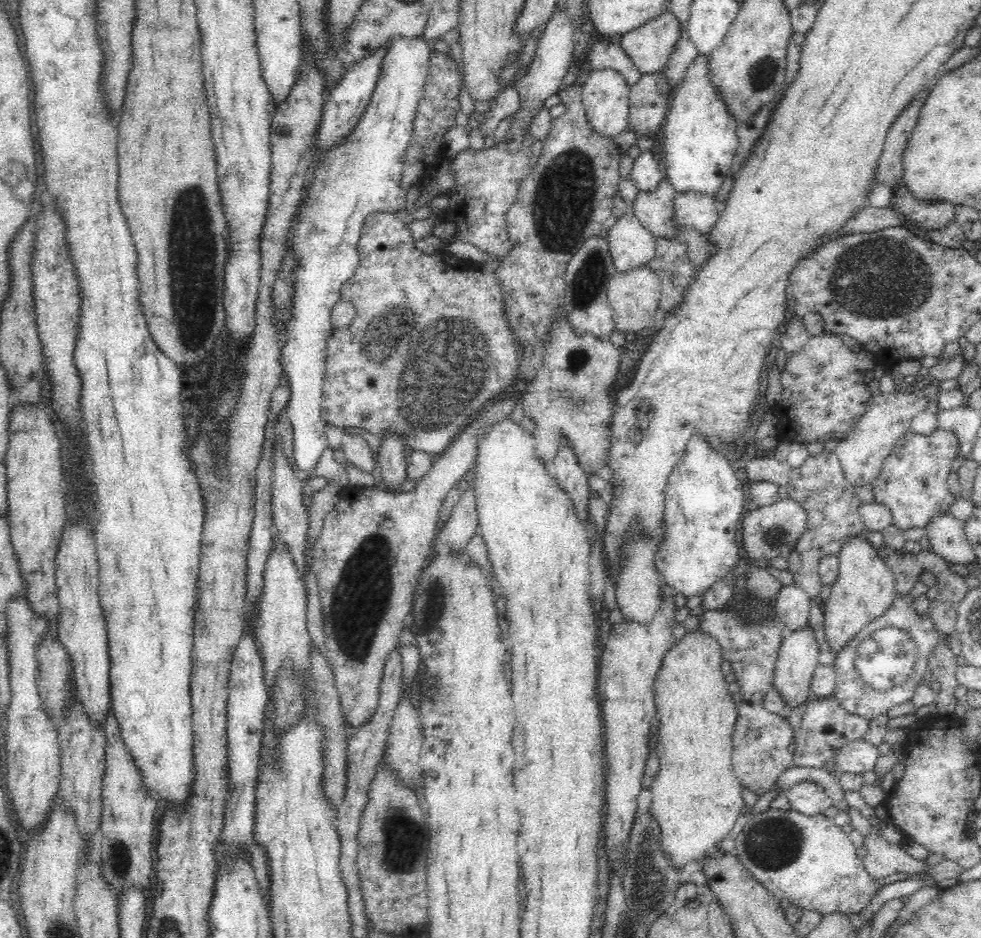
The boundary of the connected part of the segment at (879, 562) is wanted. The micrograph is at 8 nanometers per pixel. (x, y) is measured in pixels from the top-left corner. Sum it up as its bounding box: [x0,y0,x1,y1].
[821,532,895,652]

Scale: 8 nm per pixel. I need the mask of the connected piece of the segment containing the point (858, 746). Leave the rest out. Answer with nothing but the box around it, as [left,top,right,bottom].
[835,739,879,774]

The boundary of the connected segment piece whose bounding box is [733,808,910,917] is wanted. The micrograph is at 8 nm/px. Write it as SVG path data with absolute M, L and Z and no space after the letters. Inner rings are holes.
M766 809L751 818L744 824L743 830L735 839L733 851L744 869L766 888L768 893L776 899L789 900L790 905L798 906L804 911L814 911L820 917L828 914L860 913L872 900L872 897L885 884L899 880L907 880L910 876L907 872L895 872L885 879L874 880L864 868L863 860L857 855L854 843L850 841L848 834L836 826L832 817L823 814L808 816L792 810Z

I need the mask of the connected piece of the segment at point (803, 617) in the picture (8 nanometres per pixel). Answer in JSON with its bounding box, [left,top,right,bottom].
[775,583,811,631]

